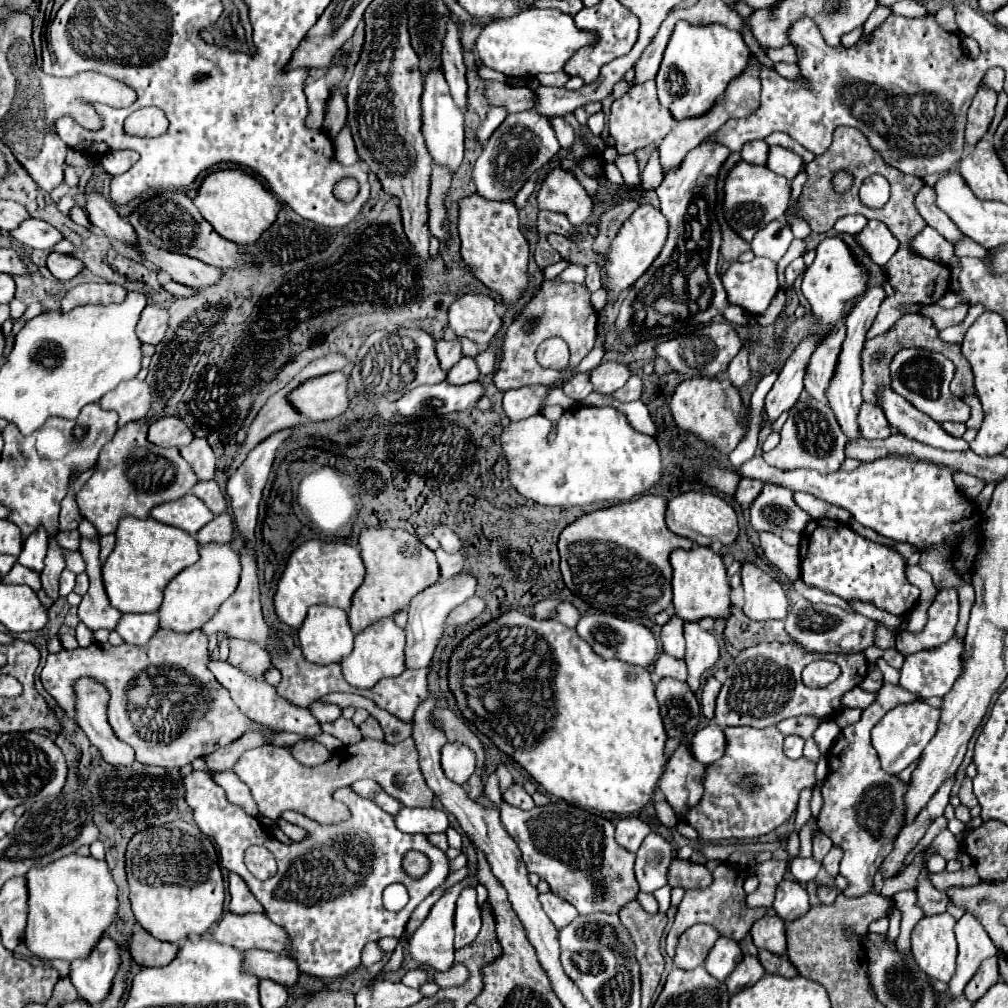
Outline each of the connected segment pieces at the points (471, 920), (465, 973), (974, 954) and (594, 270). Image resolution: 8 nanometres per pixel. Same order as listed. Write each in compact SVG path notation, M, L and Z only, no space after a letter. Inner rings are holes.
M465 887L457 899L455 909L455 947L469 945L481 929L481 911L477 905L475 887Z
M453 965L451 971L447 973L435 973L433 981L441 987L457 987L457 985L463 985L465 981L469 979L469 969L465 965Z
M965 911L963 917L957 921L955 935L957 935L957 943L959 943L957 971L955 971L955 977L949 981L949 993L939 995L939 1007L943 1007L945 997L949 997L949 995L959 997L959 993L963 993L969 979L979 969L981 961L987 957L993 957L997 953L985 927L969 911Z
M591 263L587 267L587 289L591 291L597 291L601 287L601 267L597 263Z

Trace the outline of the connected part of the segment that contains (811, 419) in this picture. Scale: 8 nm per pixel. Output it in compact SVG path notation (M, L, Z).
M803 391L799 401L789 409L789 417L781 429L779 445L773 451L763 453L763 459L777 469L807 467L819 473L833 473L833 471L839 471L845 459L845 453L843 453L845 443L847 443L847 437L839 429L837 419L831 413L831 407L823 401L813 399Z

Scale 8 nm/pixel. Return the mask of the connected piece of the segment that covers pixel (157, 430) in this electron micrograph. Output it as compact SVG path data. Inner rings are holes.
M163 417L149 425L149 441L159 447L181 447L191 439L191 429L179 417Z

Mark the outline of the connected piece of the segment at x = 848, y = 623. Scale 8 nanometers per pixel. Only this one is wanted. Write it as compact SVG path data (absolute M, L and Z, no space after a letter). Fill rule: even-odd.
M799 599L791 613L785 619L785 631L787 635L807 653L857 653L873 645L873 631L875 621L859 615L859 613L847 613L839 607L829 605L813 605L807 599Z

